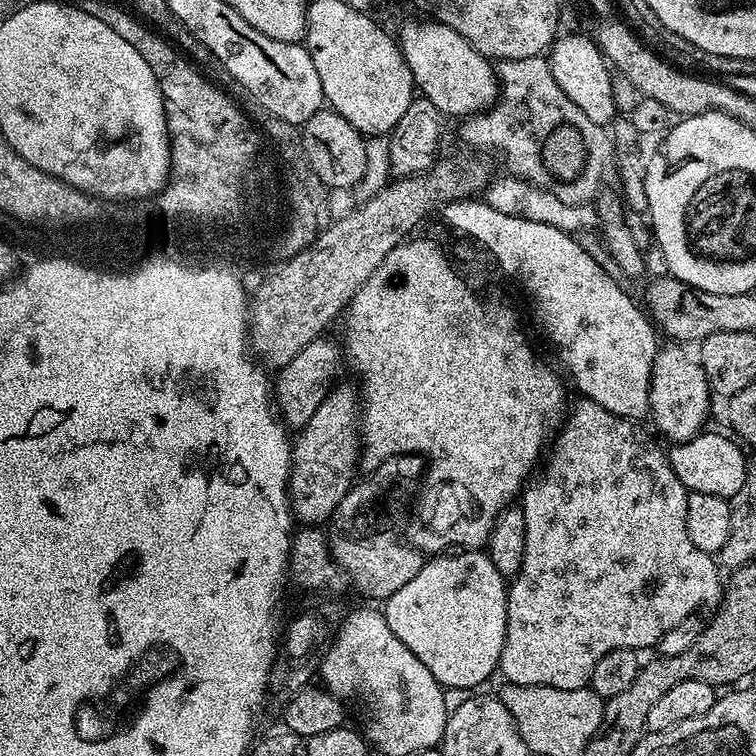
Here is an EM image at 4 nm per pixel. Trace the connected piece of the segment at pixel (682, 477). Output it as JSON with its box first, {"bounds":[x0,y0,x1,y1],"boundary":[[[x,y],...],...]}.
{"bounds":[666,430,748,498],"boundary":[[[704,430],[688,441],[673,443],[667,449],[666,455],[674,474],[678,474],[678,482],[682,482],[682,486],[689,492],[733,498],[732,496],[739,492],[741,495],[745,491],[748,482],[748,456],[745,449],[731,435],[728,436]]]}

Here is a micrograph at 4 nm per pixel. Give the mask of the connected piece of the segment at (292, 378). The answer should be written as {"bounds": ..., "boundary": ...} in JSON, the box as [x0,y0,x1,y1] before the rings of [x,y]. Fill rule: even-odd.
{"bounds":[274,335,342,430],"boundary":[[[320,335],[310,346],[298,350],[286,366],[279,369],[274,376],[274,407],[283,423],[289,429],[299,430],[310,422],[314,410],[328,397],[334,387],[336,376],[336,362],[342,358],[341,349],[327,335]],[[333,379],[333,380],[332,380]],[[292,427],[292,428],[291,428]]]}

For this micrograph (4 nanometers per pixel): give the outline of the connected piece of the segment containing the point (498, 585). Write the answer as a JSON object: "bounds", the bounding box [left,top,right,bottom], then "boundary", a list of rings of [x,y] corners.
{"bounds":[382,550,508,690],"boundary":[[[460,550],[457,553],[457,556],[440,556],[437,560],[429,559],[422,566],[422,570],[418,570],[418,574],[414,574],[414,578],[410,578],[410,582],[406,582],[406,586],[402,586],[402,590],[398,590],[391,598],[383,601],[382,611],[390,630],[394,630],[398,642],[402,642],[402,646],[406,646],[406,650],[410,650],[410,654],[414,654],[414,658],[418,658],[418,662],[422,662],[422,666],[426,666],[426,670],[430,670],[430,674],[434,674],[434,678],[440,683],[441,688],[445,690],[451,690],[451,688],[472,688],[468,690],[476,690],[479,689],[476,688],[479,684],[484,684],[491,678],[492,672],[494,676],[500,662],[502,646],[506,638],[508,590],[505,577],[500,575],[500,571],[494,566],[492,559],[488,557],[487,551]]]}

